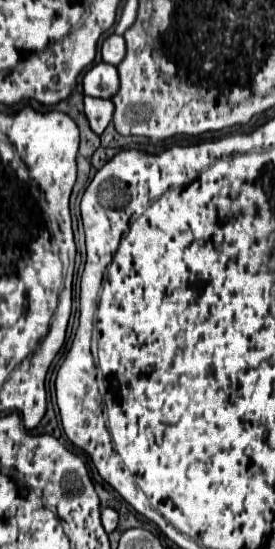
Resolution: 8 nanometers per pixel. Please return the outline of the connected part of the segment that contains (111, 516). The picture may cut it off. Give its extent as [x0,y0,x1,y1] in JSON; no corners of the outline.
[100,507,118,533]

